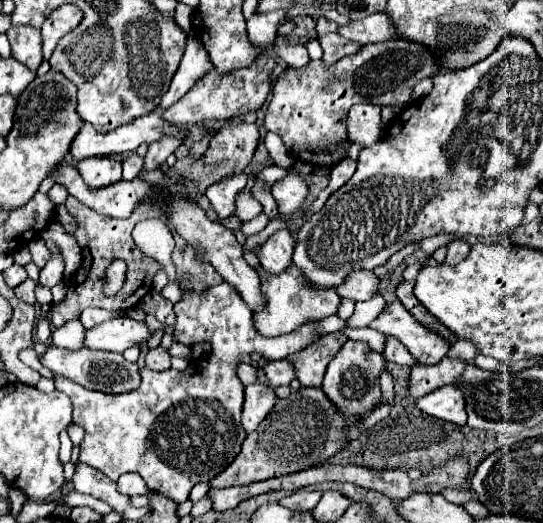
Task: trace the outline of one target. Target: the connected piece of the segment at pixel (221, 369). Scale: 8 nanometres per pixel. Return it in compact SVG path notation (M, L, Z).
M226 282L200 294L184 290L182 300L174 304L174 312L176 341L188 346L208 342L212 346L210 354L190 362L184 372L152 372L144 368L140 388L124 394L86 390L64 376L56 376L54 384L56 390L68 394L74 404L74 422L86 430L80 444L80 462L102 470L112 480L118 480L124 472L136 472L150 490L158 490L180 504L188 500L192 486L222 472L236 458L246 438L240 424L244 384L236 374L242 356L260 354L262 358L280 360L318 340L318 334L342 330L346 322L338 316L328 316L314 324L302 324L290 334L264 338L256 332L252 310Z

